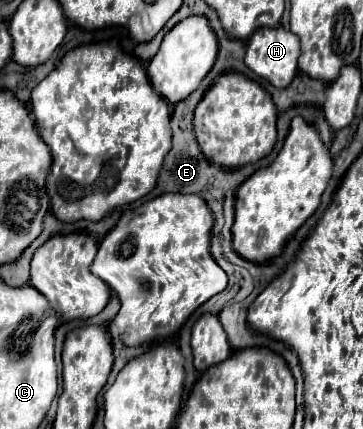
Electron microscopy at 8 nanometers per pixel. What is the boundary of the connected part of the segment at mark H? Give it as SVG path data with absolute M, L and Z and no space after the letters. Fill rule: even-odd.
M263 27L247 43L245 65L267 79L273 87L285 89L297 75L299 37L283 27Z

